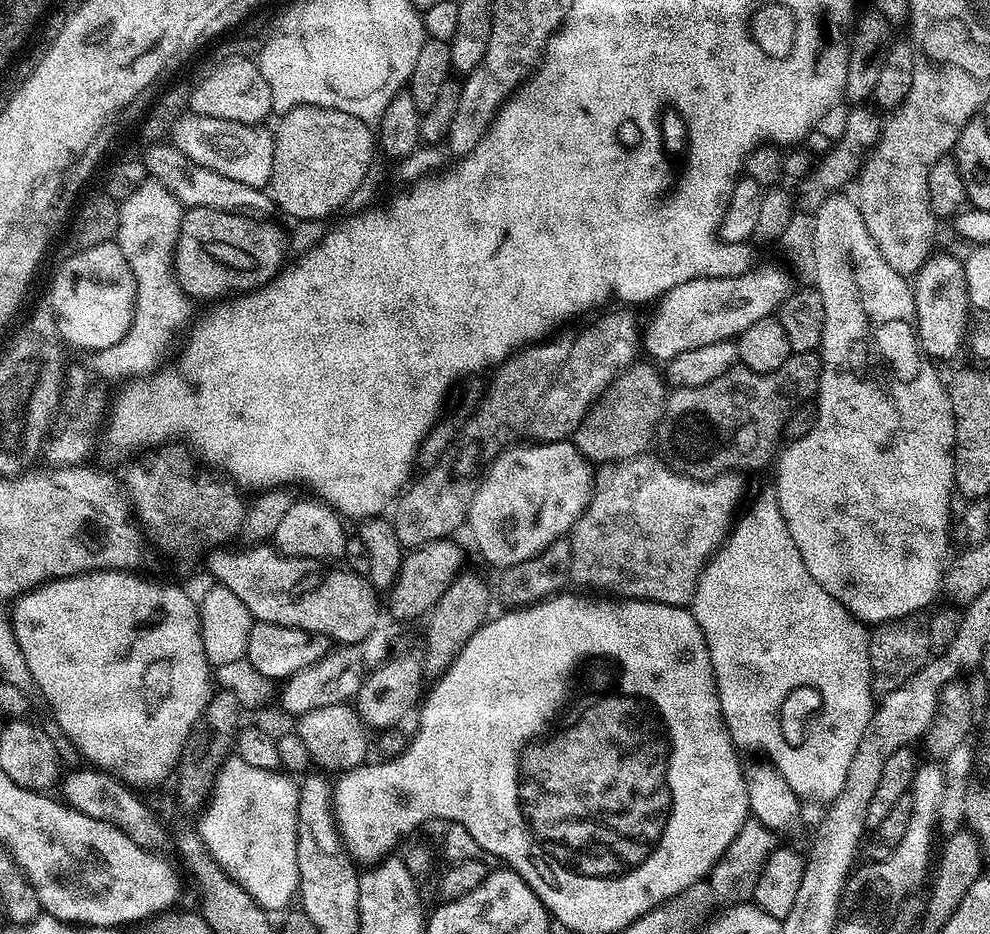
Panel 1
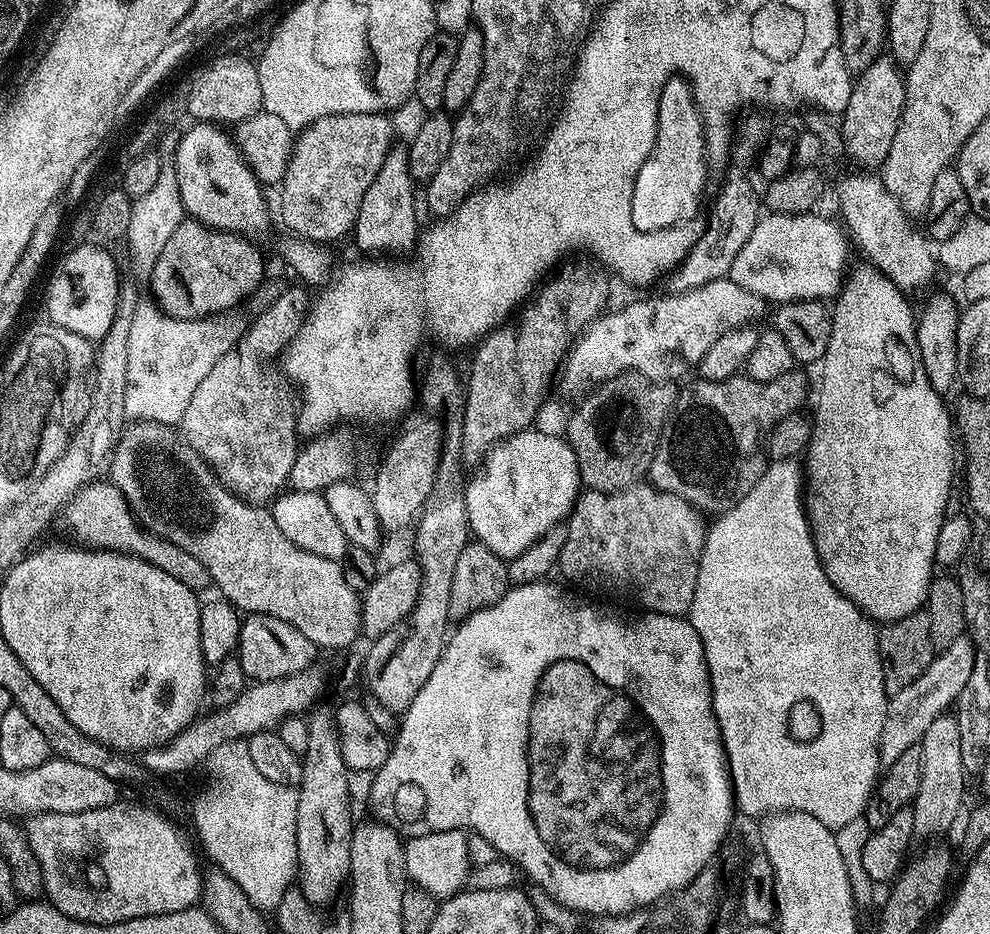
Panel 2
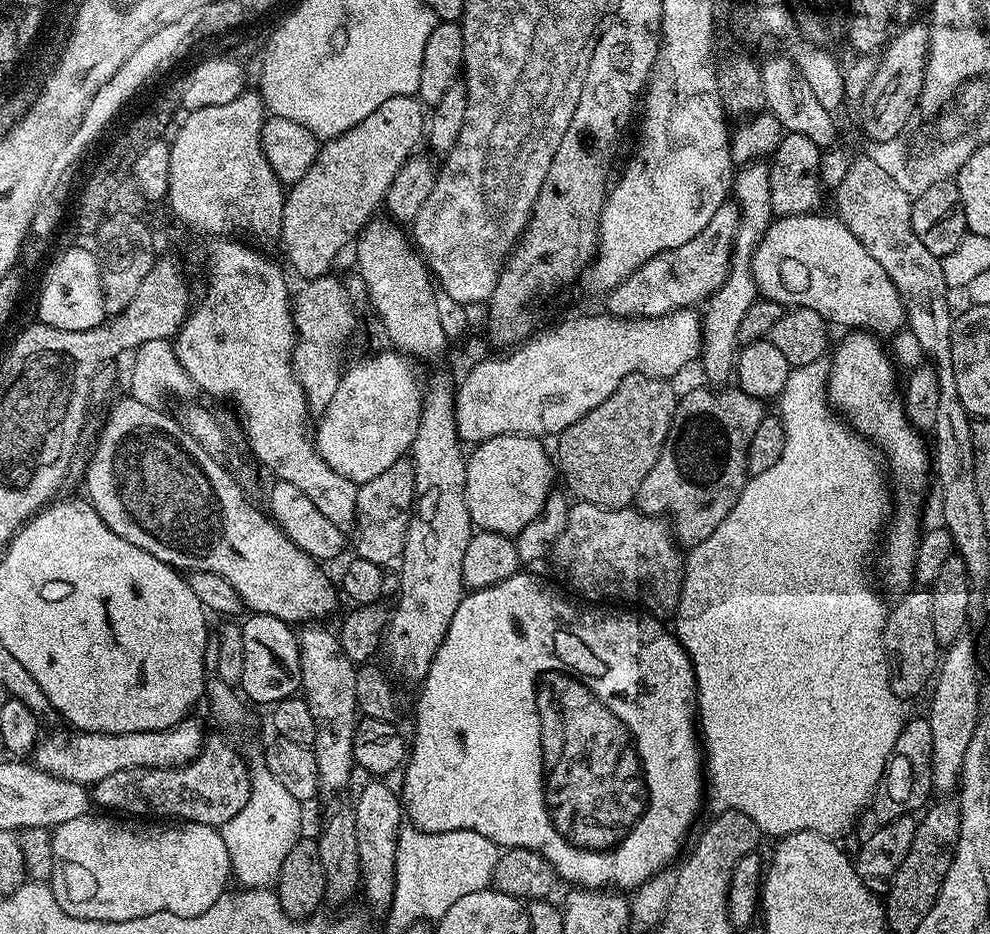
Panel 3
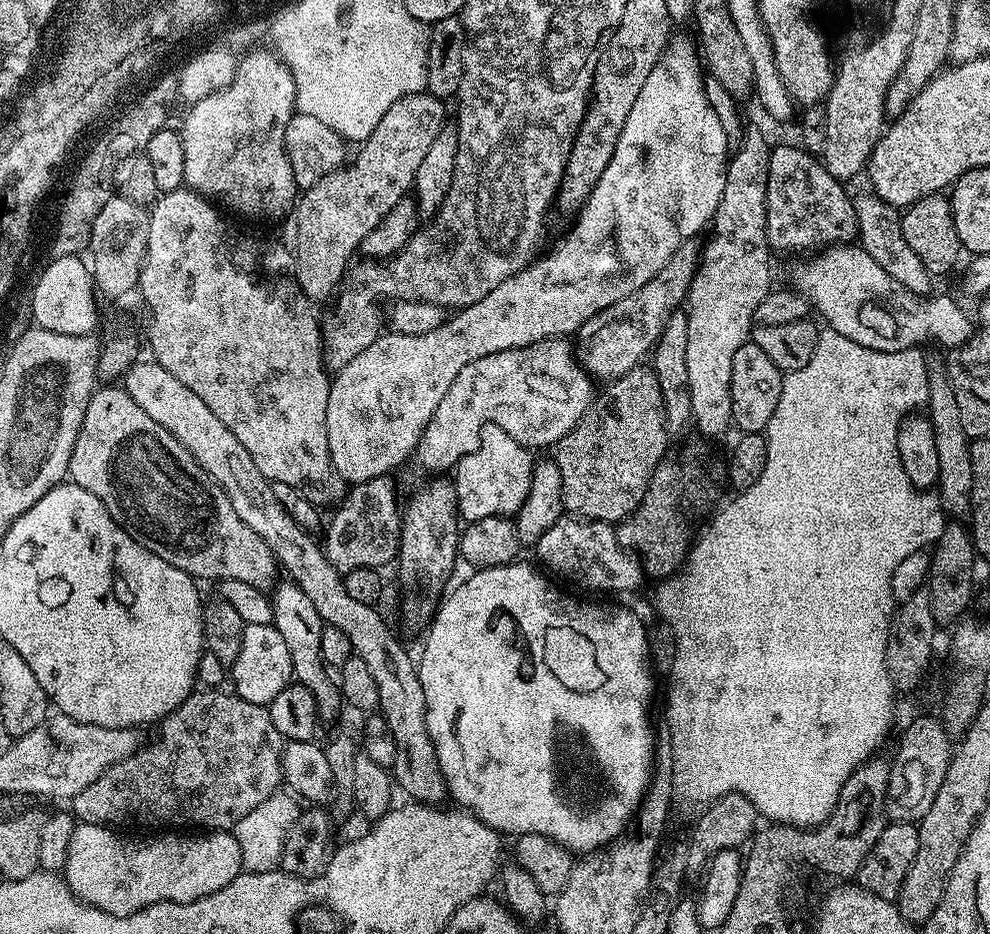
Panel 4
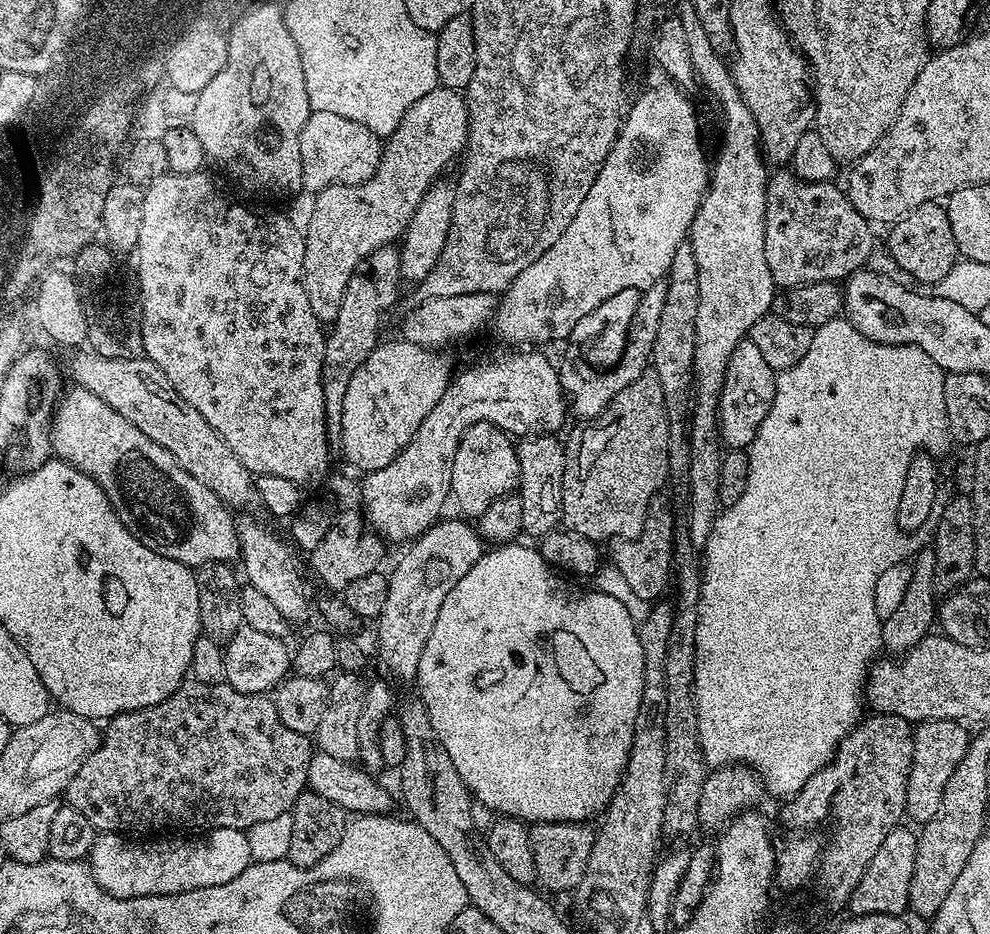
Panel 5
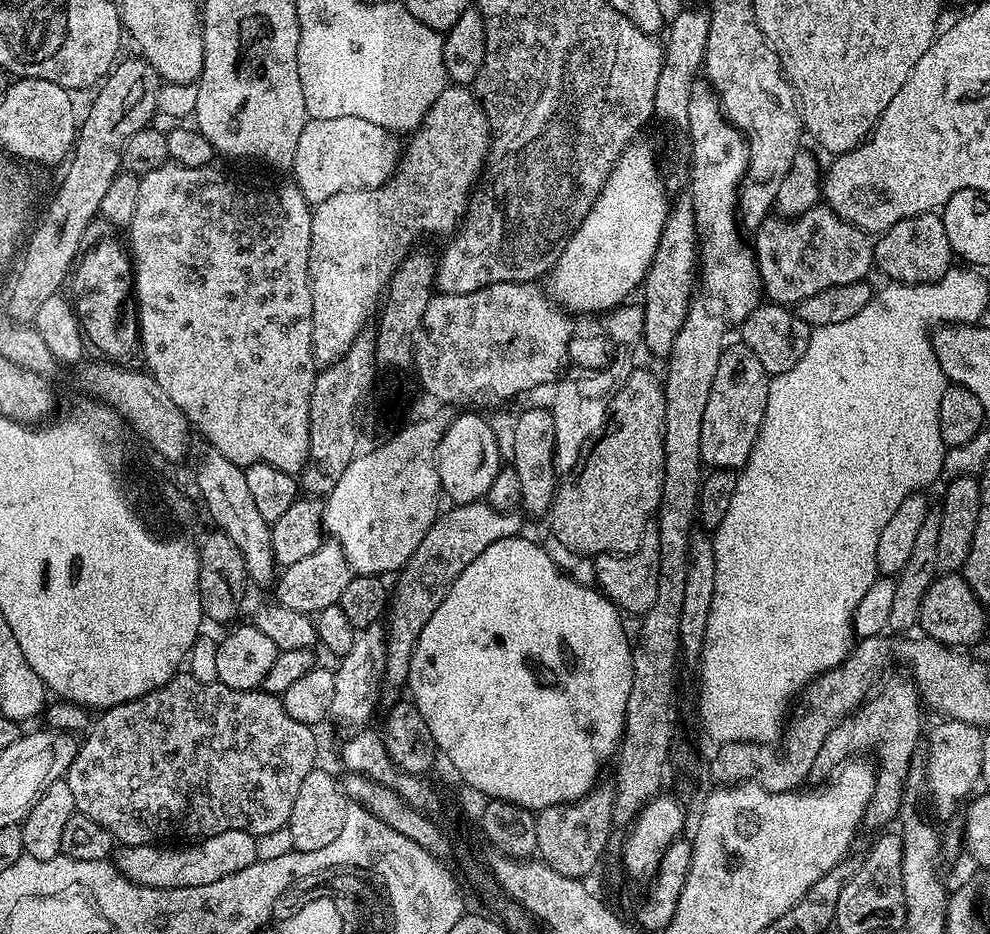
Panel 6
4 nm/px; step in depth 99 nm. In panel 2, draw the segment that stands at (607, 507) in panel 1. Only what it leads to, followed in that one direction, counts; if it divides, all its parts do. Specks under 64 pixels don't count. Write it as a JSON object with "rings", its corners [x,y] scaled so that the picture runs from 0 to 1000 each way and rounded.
{"rings":[[[643,516],[629,527],[599,527],[597,525],[587,526],[582,533],[582,541],[578,543],[578,551],[574,554],[572,560],[572,585],[568,585],[564,612],[567,612],[578,625],[583,625],[586,630],[607,630],[610,634],[615,634],[618,638],[626,638],[631,634],[638,642],[643,642],[647,652],[673,657],[674,660],[691,660],[699,650],[701,640],[701,627],[705,623],[705,606],[707,605],[707,594],[711,588],[711,575],[713,573],[713,557],[708,549],[700,544],[697,537],[693,537],[690,531],[682,531],[676,527],[669,527],[665,522],[660,522],[658,517]]]}

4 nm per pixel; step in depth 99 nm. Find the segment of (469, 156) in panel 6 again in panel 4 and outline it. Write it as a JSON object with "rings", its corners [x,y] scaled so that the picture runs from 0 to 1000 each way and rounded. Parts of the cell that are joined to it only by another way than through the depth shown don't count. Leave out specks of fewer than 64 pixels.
{"rings":[[[430,96],[402,105],[402,109],[386,122],[382,135],[378,135],[378,143],[367,150],[363,155],[364,164],[357,171],[355,168],[351,178],[329,186],[317,195],[317,199],[306,202],[297,223],[300,257],[297,261],[297,290],[299,301],[312,321],[322,323],[331,316],[332,320],[344,307],[353,290],[352,277],[361,273],[366,255],[370,255],[370,251],[374,251],[374,246],[378,246],[378,242],[382,242],[382,238],[386,238],[386,233],[390,233],[390,229],[394,229],[394,225],[398,225],[398,221],[402,221],[402,216],[417,204],[422,177],[426,175],[426,169],[430,169],[438,148],[442,148],[442,139],[449,135],[448,111],[445,104],[436,103]]]}

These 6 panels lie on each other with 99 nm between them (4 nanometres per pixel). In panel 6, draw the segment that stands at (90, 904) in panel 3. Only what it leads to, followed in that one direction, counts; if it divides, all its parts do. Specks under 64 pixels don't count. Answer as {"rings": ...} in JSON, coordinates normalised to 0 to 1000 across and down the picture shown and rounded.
{"rings":[[[228,889],[224,893],[205,896],[201,901],[186,901],[183,904],[186,904],[183,908],[170,908],[174,906],[163,906],[161,903],[144,904],[143,906],[135,906],[134,908],[125,906],[116,913],[115,924],[119,933],[122,934],[128,942],[133,942],[137,946],[142,946],[143,949],[156,949],[157,951],[187,951],[188,949],[209,949],[212,944],[220,944],[220,940],[228,940],[228,936],[240,936],[240,931],[248,931],[248,927],[253,927],[258,921],[260,921],[259,896],[253,894],[251,891],[245,891],[244,889]]]}

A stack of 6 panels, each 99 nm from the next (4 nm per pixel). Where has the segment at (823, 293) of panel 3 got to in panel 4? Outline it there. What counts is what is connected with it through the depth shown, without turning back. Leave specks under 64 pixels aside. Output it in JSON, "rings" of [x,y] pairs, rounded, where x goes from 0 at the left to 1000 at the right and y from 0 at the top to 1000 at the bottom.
{"rings":[[[846,261],[837,263],[831,268],[825,269],[823,272],[817,273],[804,288],[800,291],[799,307],[803,312],[809,313],[817,323],[821,331],[824,330],[828,333],[828,338],[833,344],[831,345],[835,350],[841,351],[846,358],[851,358],[855,362],[859,362],[859,366],[867,366],[867,370],[875,370],[879,375],[887,375],[888,377],[906,377],[907,375],[915,375],[916,373],[929,373],[934,370],[942,364],[945,368],[951,368],[952,372],[958,373],[957,375],[965,375],[975,368],[976,365],[984,358],[984,350],[978,344],[978,338],[961,321],[958,317],[945,317],[941,315],[938,317],[928,317],[919,310],[915,310],[915,306],[911,306],[911,302],[907,302],[903,298],[899,298],[899,293],[895,293],[895,289],[891,289],[891,285],[887,285],[887,281],[883,281],[883,276],[879,276],[879,272],[874,266],[862,263],[861,261]]]}

